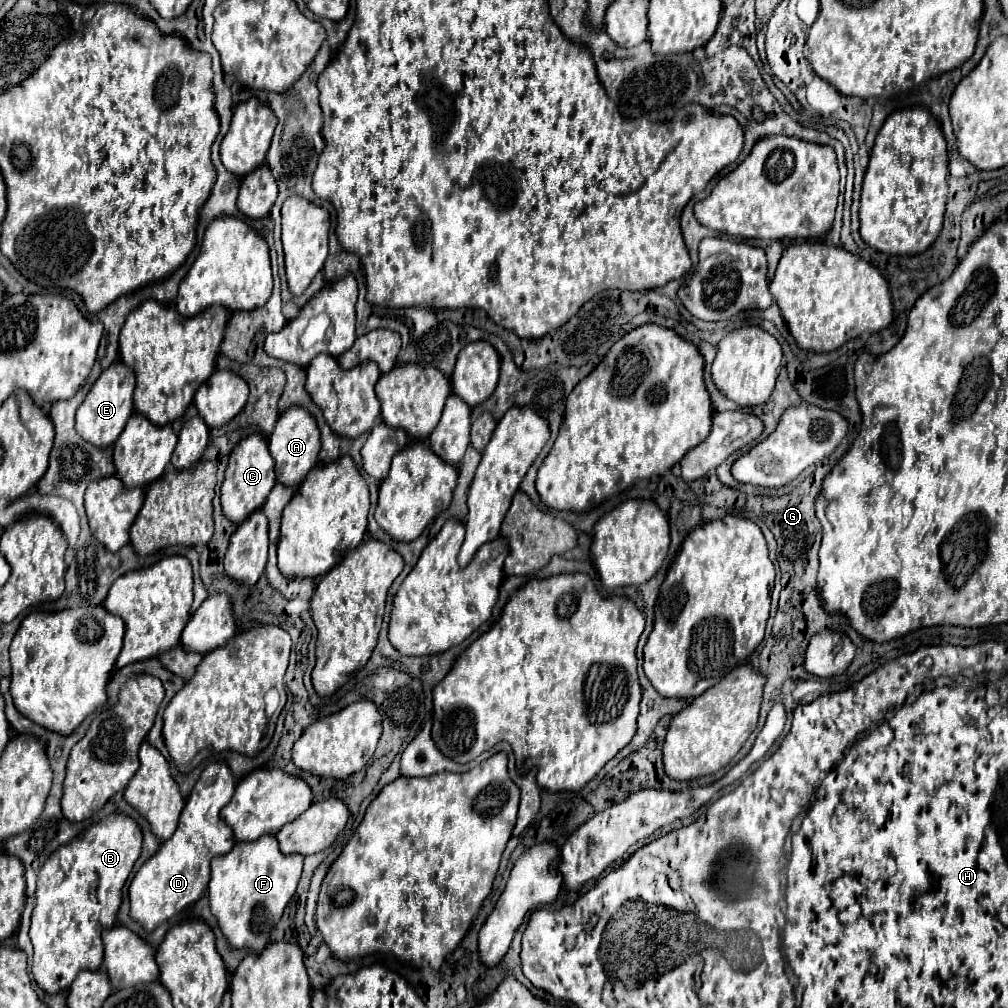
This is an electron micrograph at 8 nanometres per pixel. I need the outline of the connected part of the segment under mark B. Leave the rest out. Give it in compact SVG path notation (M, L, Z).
M121 812L109 814L79 834L75 842L55 850L37 876L35 910L29 938L33 942L33 976L49 992L71 986L79 970L99 970L103 962L101 930L111 928L121 906L121 890L141 854L143 832L139 824Z

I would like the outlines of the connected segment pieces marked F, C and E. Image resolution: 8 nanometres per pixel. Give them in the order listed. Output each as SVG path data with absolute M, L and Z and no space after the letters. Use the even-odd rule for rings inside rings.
M265 834L255 842L235 842L231 852L211 860L209 904L231 948L251 948L255 952L265 948L271 926L281 918L297 888L301 868L303 856L281 854L279 842L273 834Z
M249 434L235 444L235 448L231 450L229 464L227 464L227 470L225 470L225 480L223 480L223 486L221 486L223 514L227 514L227 518L231 518L231 522L241 524L253 510L263 506L267 494L275 486L273 466L275 466L275 460L269 452L265 436Z
M113 362L107 370L101 372L97 382L91 386L83 404L77 410L77 432L83 434L87 442L97 448L107 448L119 438L123 426L133 412L133 390L135 390L135 372L123 362Z

